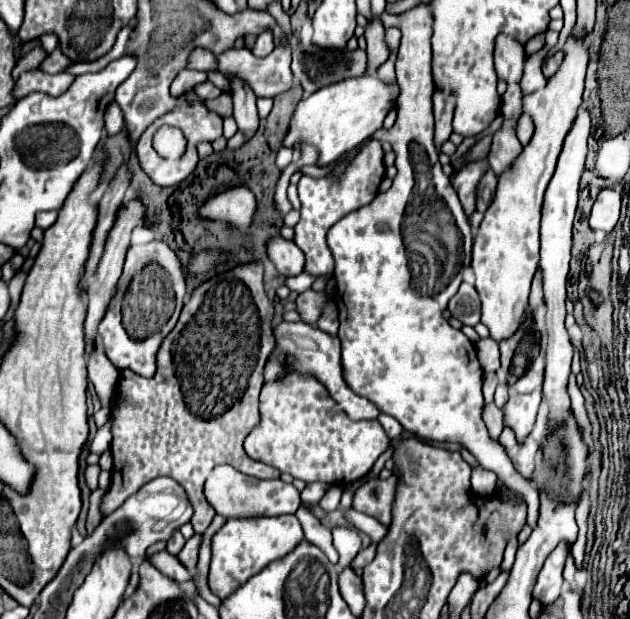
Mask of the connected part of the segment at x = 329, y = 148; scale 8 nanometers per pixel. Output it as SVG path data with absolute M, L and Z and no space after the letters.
M377 74L347 78L343 82L325 86L297 104L283 146L293 148L295 144L315 144L321 154L319 164L327 166L345 152L359 146L365 138L373 136L379 128L383 128L383 120L389 114L389 110L397 106L397 98L399 98L397 82L387 84Z

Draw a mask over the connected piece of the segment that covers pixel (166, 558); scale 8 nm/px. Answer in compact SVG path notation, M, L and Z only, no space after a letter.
M161 552L161 554L155 554L155 556L149 556L149 560L155 564L157 570L161 570L167 578L183 584L183 582L189 582L193 580L191 572L179 562L177 556L169 554L169 552Z

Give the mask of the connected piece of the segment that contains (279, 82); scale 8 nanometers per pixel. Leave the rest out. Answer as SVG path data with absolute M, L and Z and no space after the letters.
M247 48L223 52L217 56L219 72L237 74L249 82L257 96L277 96L293 88L293 72L289 68L287 48L275 48L269 56L257 58Z

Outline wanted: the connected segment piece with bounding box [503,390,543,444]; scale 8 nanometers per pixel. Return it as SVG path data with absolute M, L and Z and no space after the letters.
M539 390L531 392L531 394L511 394L507 406L503 408L505 424L515 430L515 436L517 436L519 444L533 430L541 400L543 400L543 396L541 396Z

